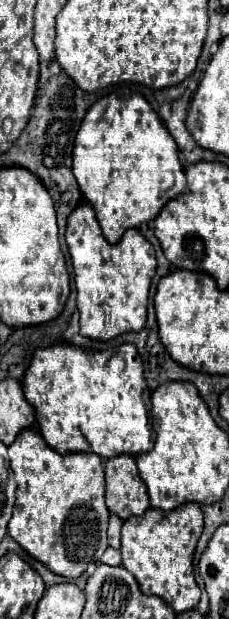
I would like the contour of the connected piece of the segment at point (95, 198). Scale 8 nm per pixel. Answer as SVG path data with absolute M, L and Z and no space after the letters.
M141 93L105 95L87 111L75 137L73 175L79 183L81 193L91 203L107 241L117 241L127 229L139 227L141 223L155 219L159 209L171 197L187 191L187 181L183 165L179 161L179 149L175 145L175 139L171 137L171 133L167 133L165 125Z

